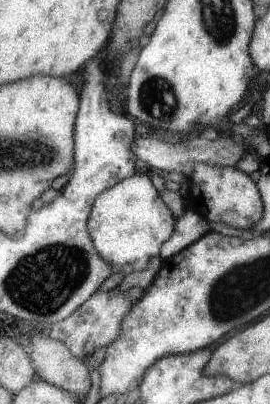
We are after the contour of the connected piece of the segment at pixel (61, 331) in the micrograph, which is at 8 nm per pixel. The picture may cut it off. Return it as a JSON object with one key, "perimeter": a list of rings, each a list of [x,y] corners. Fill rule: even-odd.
{"perimeter":[[[116,287],[105,292],[93,292],[73,313],[52,323],[48,336],[51,339],[62,341],[75,357],[83,359],[83,361],[94,361],[104,354],[104,352],[99,353],[97,347],[106,348],[106,345],[113,341],[117,334],[120,335],[121,318],[135,303],[127,301],[123,294],[124,292],[117,291]]]}

